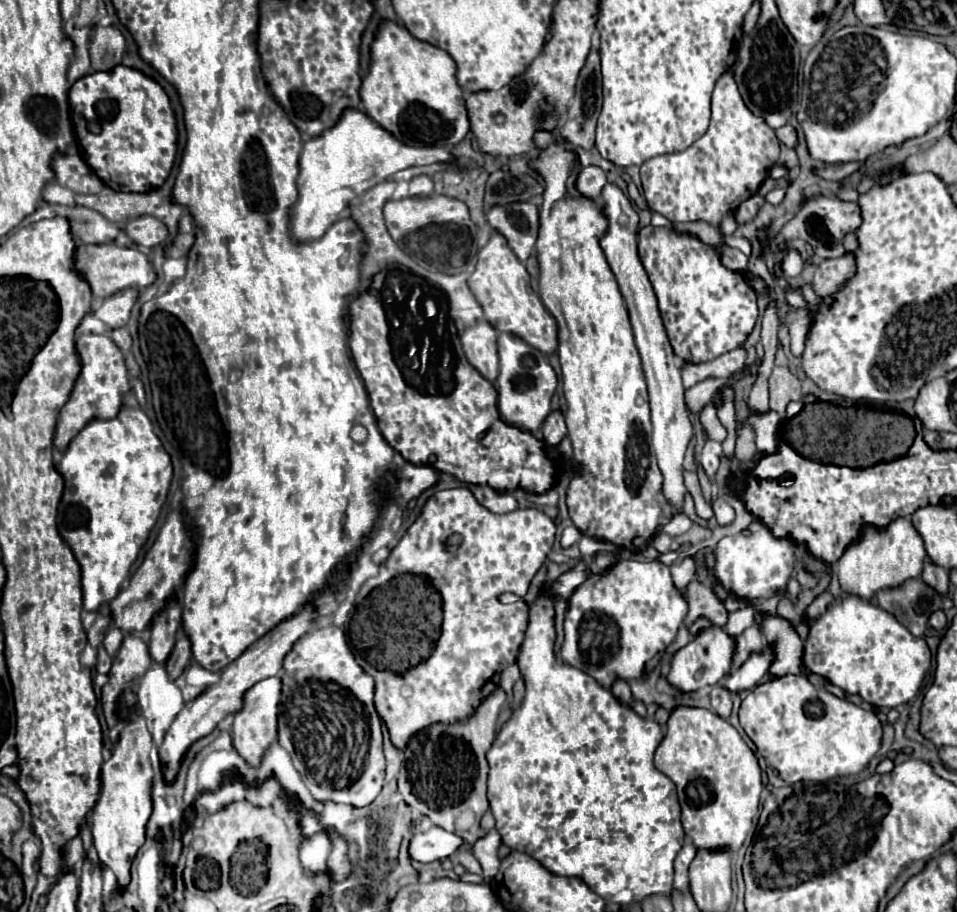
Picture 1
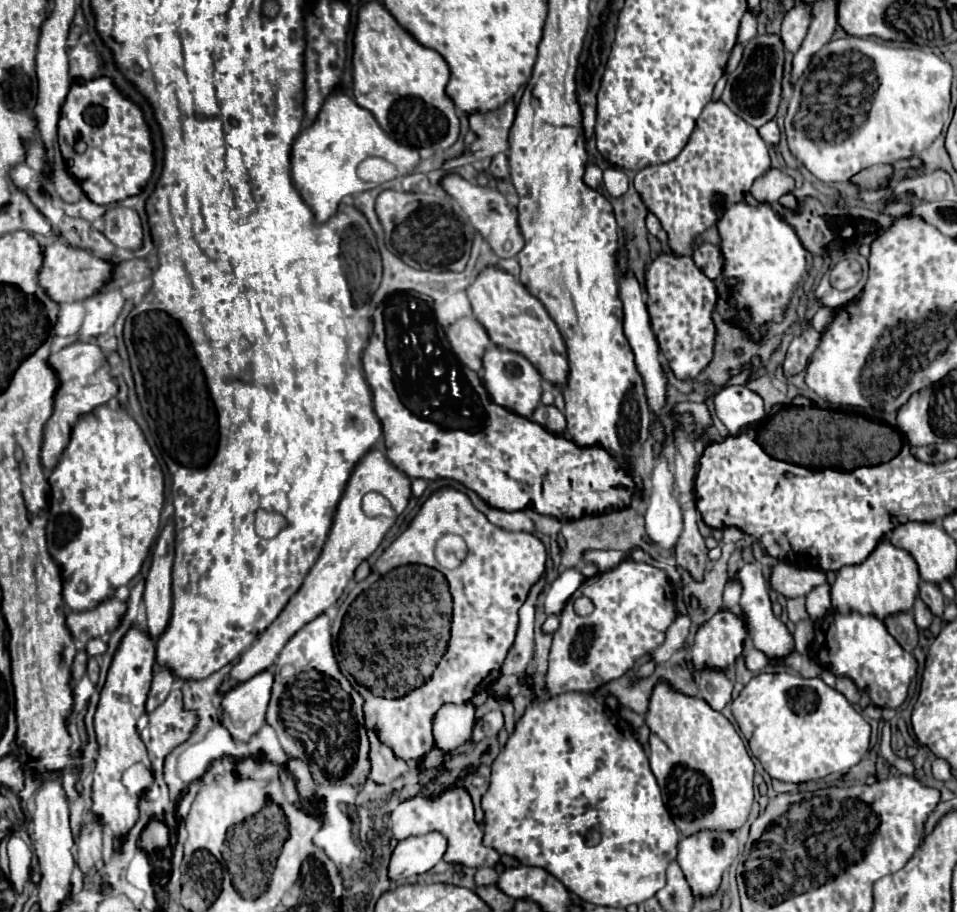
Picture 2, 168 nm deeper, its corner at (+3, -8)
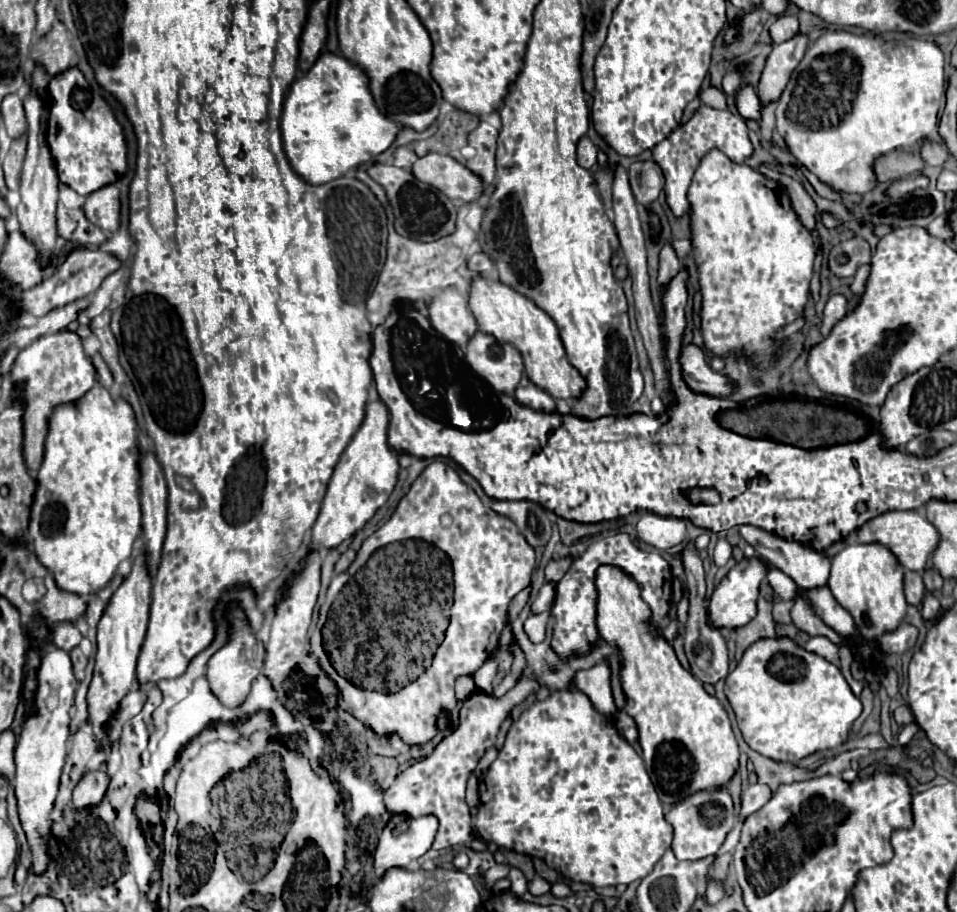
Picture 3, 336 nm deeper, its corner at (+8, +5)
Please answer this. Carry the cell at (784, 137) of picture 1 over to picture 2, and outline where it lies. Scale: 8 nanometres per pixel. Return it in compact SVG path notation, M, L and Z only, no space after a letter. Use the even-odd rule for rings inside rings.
M768 122L768 124L764 124L760 130L760 136L762 136L762 140L766 142L766 144L778 144L780 142L780 130L778 130L778 124L776 122Z

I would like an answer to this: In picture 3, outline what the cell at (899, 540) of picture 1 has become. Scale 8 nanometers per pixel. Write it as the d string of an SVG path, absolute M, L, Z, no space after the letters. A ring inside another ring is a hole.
M851 543L833 557L831 577L827 581L835 599L853 615L859 635L865 641L877 641L881 633L897 629L907 613L903 593L903 573L895 555L879 543Z

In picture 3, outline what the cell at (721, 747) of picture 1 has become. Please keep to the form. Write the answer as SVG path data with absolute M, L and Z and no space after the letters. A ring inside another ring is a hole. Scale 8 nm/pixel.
M601 565L601 569L597 569L597 631L605 643L615 645L621 657L619 677L627 699L625 711L637 723L643 761L661 803L675 805L683 799L683 795L687 797L701 789L727 785L733 773L739 769L739 747L725 709L703 689L699 679L681 667L673 645L663 639L655 625L649 625L649 605L641 601L641 587L631 577L625 577L625 573L621 573L621 569L615 565Z

